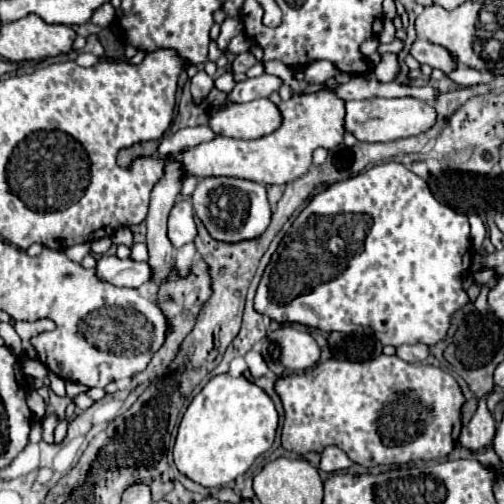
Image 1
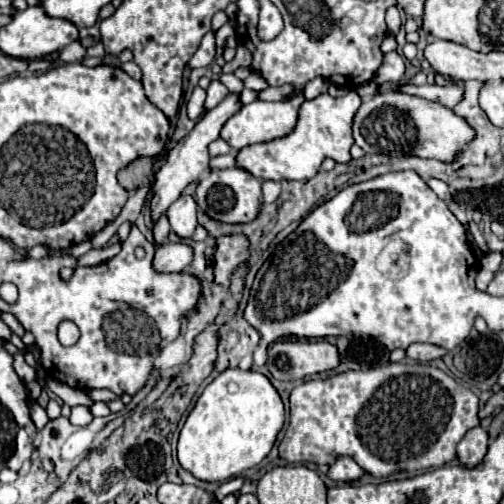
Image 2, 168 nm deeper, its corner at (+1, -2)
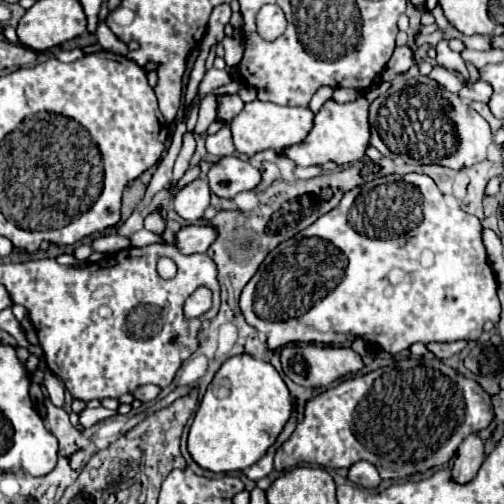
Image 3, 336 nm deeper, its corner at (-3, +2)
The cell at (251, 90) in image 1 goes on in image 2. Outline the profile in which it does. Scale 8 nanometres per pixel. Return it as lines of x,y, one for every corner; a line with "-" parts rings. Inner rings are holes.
228,93
228,97
224,97
224,101
220,105
216,105
214,109
206,111
200,121
196,123
196,127
176,143
174,149
168,151
166,155
166,161
164,165
160,167
160,171
156,173
156,183
154,183
154,195
152,195
152,201
150,201
150,215
152,215
152,221
158,221
162,215
166,215
168,207
182,195
182,191
196,179
200,179
206,169
208,169
208,161
210,161
210,155
208,155
208,143
218,139
220,137
220,129
222,125
242,109
242,103
240,103
240,95
238,93

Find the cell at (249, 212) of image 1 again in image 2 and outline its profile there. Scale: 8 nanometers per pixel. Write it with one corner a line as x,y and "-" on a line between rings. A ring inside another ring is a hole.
238,167
232,169
216,169
204,175
198,183
196,195
194,195
198,207
214,221
222,223
250,223
260,215
262,209
262,183
254,179
248,171
242,171

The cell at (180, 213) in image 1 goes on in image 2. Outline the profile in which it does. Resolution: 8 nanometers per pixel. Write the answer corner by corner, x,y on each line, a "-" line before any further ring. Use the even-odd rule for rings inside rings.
182,195
178,197
170,209
168,209
168,219
170,219
170,227
172,231
180,237
180,239
190,239
194,235
196,229
196,201
190,195

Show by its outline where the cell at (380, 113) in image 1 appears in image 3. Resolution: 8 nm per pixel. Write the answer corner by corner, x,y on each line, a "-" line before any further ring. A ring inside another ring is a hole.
408,79
398,83
398,91
388,91
370,103
370,143
386,157
402,157
404,163
416,165
442,165
450,169
472,167
486,159
486,149
492,145
492,129
486,119
466,105
458,95
446,91
434,79

